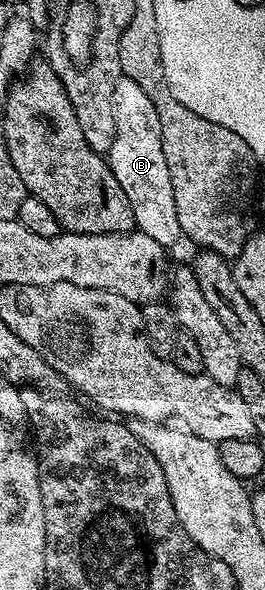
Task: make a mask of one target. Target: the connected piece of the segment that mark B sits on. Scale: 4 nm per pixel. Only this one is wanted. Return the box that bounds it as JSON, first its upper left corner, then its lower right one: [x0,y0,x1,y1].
[109,75,183,249]

